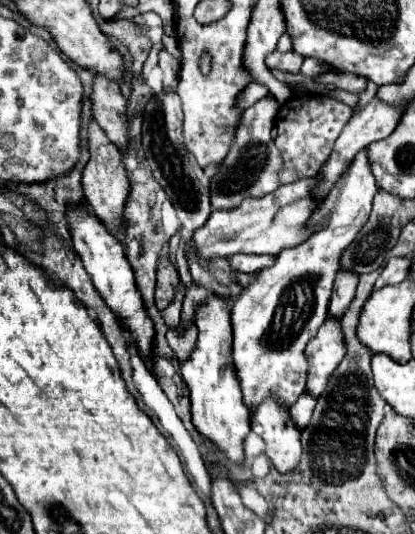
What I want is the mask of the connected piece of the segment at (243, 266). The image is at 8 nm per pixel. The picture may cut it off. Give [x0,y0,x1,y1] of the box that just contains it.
[228,255,274,273]

